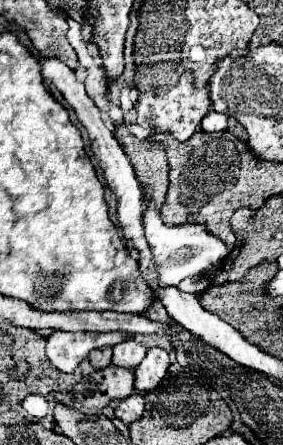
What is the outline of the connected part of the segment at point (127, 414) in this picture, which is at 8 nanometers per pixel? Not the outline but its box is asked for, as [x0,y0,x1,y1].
[114,394,144,424]

